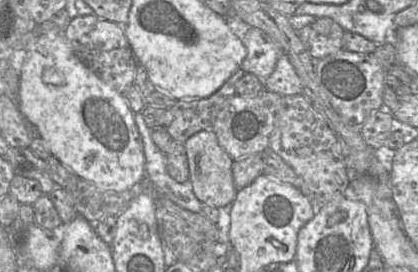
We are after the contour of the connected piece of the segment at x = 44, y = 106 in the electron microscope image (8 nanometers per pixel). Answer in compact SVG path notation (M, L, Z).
M40 35L37 43L28 48L20 72L18 107L24 120L27 119L36 126L51 155L78 177L93 182L100 188L116 191L147 187L143 145L134 113L122 93L106 84L76 57L64 35Z

